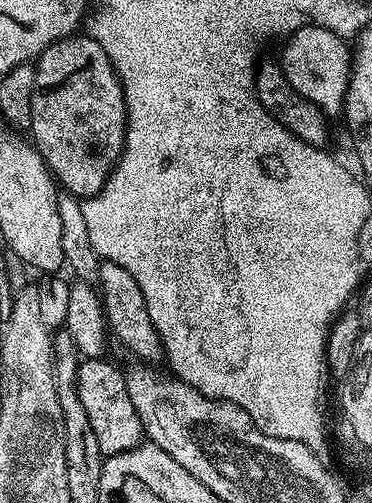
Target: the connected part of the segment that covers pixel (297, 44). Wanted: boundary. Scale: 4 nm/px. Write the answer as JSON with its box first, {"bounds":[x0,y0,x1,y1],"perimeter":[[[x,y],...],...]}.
{"bounds":[281,24,352,118],"perimeter":[[[306,24],[286,37],[281,67],[289,86],[316,106],[329,118],[335,118],[343,111],[343,99],[347,96],[347,83],[351,81],[352,49],[340,33]]]}

